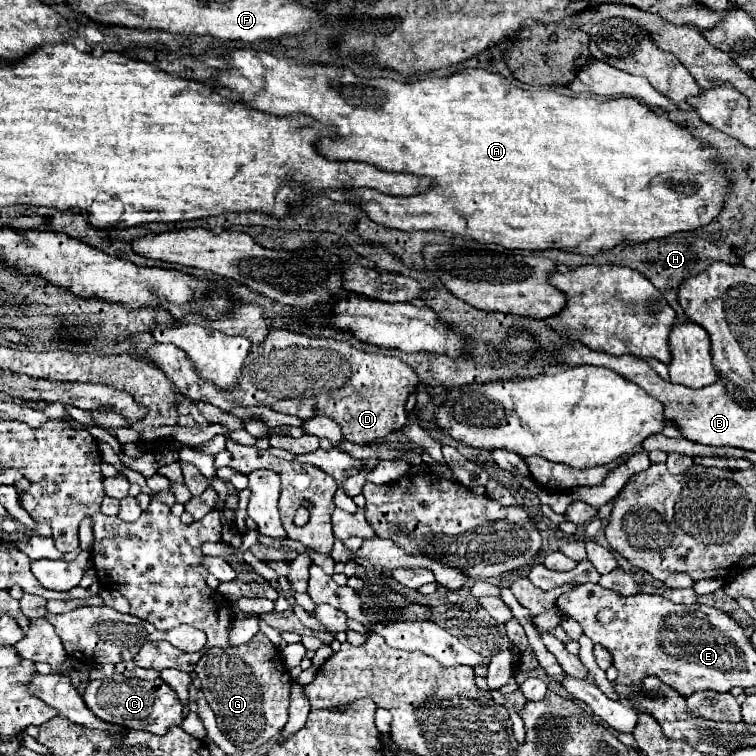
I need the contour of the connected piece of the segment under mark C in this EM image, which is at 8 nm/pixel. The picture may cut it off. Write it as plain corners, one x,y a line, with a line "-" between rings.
120,675
90,681
84,701
92,713
108,723
126,727
126,729
144,729
154,735
164,735
172,725
182,723
182,703
174,689
170,689
162,679
142,681
126,679

